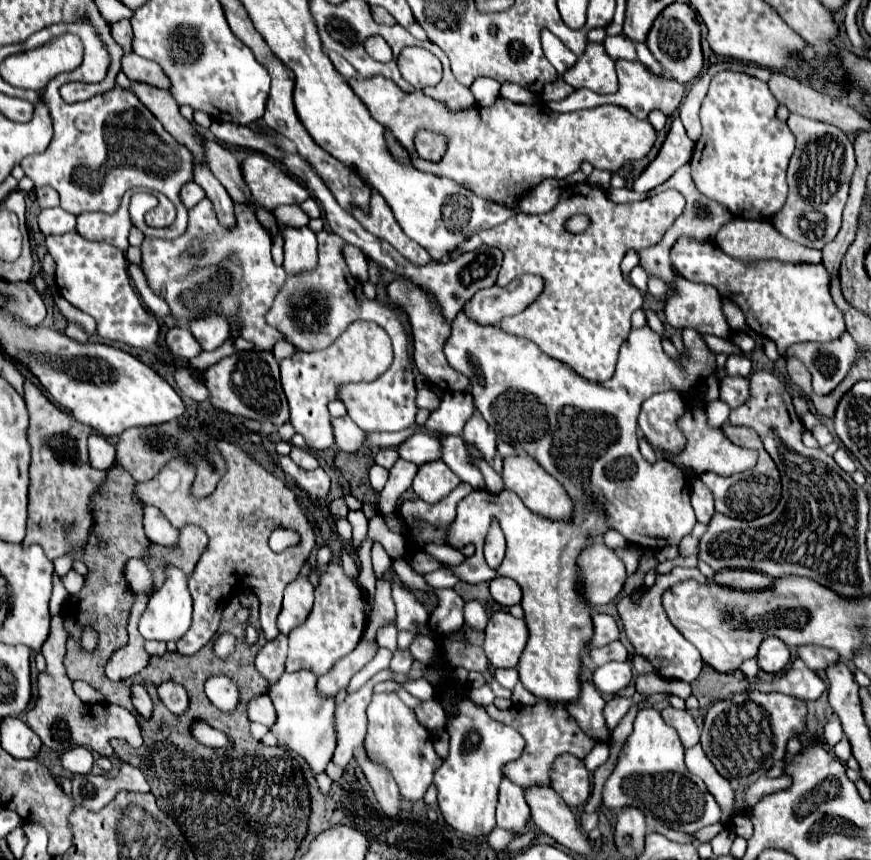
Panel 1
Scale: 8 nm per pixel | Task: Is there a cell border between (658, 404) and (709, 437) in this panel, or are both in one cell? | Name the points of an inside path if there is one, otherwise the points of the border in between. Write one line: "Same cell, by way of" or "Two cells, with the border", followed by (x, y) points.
Two cells, with the border (666, 457), (681, 454), (683, 449), (685, 449), (686, 437), (679, 428), (679, 419), (686, 415), (686, 410), (688, 410), (687, 401)

